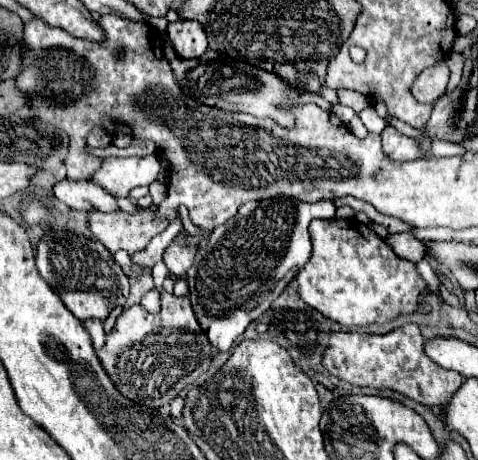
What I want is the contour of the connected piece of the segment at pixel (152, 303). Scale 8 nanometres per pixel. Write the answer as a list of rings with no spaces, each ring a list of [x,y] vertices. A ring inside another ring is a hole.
[[[152,288],[152,290],[142,298],[140,304],[142,304],[146,310],[150,310],[150,312],[158,312],[158,310],[160,310],[160,294],[158,294],[158,290]]]

